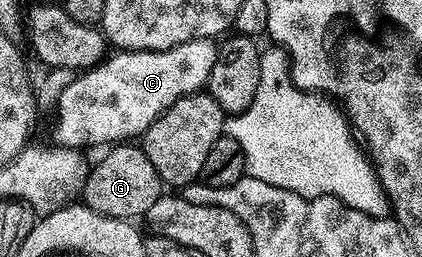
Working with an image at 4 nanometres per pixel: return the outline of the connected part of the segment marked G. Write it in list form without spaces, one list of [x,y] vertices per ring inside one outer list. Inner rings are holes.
[[[120,142],[105,152],[108,153],[100,161],[96,160],[91,165],[82,193],[83,207],[88,212],[96,212],[115,220],[135,221],[136,216],[147,217],[150,206],[154,206],[162,194],[158,170],[154,170],[150,158],[146,158],[143,147],[135,143]]]

